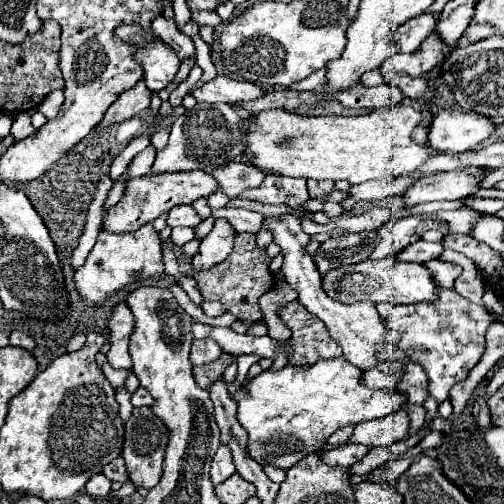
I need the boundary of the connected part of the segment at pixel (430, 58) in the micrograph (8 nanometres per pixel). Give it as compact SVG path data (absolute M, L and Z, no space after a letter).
M433 31L431 35L427 35L427 39L423 39L419 51L413 51L407 55L405 53L391 55L383 63L381 71L383 73L397 71L397 73L405 73L411 77L421 77L423 73L429 73L435 67L439 67L439 63L451 51L453 51L453 47L443 47L443 39L439 39L439 35L435 35L435 31Z

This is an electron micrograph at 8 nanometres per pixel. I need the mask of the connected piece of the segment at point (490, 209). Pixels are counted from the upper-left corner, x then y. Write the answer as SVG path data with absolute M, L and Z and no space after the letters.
M471 197L467 201L467 207L481 211L481 213L497 213L503 207L501 199L485 199L485 197Z

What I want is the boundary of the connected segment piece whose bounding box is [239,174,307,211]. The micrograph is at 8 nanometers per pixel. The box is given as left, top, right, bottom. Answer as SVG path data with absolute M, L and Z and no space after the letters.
M267 174L260 187L245 190L239 197L274 205L284 204L303 211L301 203L307 201L307 181Z

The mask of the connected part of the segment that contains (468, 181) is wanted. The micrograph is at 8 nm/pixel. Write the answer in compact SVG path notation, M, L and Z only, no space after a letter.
M469 167L461 171L447 171L447 173L437 173L423 177L417 181L413 187L407 189L405 201L409 205L425 203L425 201L455 201L463 199L467 195L473 195L479 191L479 185L483 179L485 169L481 167Z

